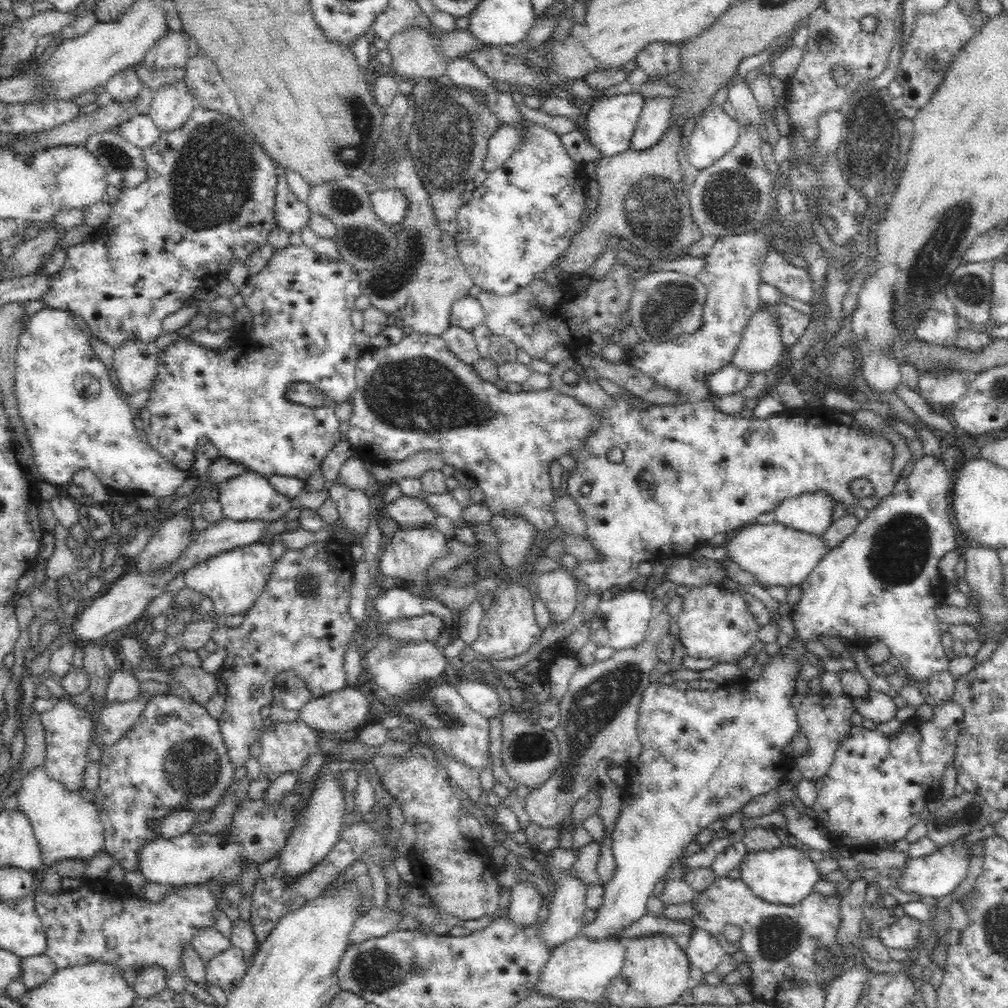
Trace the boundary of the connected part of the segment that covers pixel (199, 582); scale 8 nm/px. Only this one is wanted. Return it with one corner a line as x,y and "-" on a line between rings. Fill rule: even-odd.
262,540
208,556
200,564
185,571
185,586
210,598
214,603
212,612
217,616
225,618
246,613
262,594
272,574
276,560
272,557
269,546
270,540

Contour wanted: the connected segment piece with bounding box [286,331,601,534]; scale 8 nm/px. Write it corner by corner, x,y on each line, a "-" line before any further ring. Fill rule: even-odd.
413,331
408,336
404,336
399,344
394,344
385,348
372,347
362,351
361,356
357,359
356,368
356,380
357,386
350,399
344,402
334,401
314,389
312,385
307,383
295,383
290,386
289,392
286,392
287,400
308,408
336,408
339,404
352,404
353,412
349,418
349,429
347,431
347,438
349,444
352,446
356,453
362,450
370,451
375,460
384,461
402,461
413,456
412,454
420,452
420,450
435,450
442,455
442,459
446,461
446,465
453,466
458,471
465,472
472,480
474,480
479,487
483,490
486,504
490,509
490,512
507,512
508,514
517,514
527,518
537,530
538,533
548,533
549,528
554,526
556,522
554,499
555,492
554,486
551,484
550,477
550,464
552,462
558,462
565,456
574,456
576,451
579,451
586,443
587,438
599,427
599,420
601,417
600,411
592,409
592,407
578,402
572,396
568,396
562,392
556,391
556,389
546,388
546,390
518,392
518,394
512,394
512,392
501,391
495,384
484,381
475,371
474,368
468,363
461,362
448,348
445,346
444,341
441,340
441,336
426,335

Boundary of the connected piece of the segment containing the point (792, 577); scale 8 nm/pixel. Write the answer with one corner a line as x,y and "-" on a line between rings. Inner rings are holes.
776,521
770,524
754,522
735,530
725,541
725,547
728,549
730,560
742,570
753,574
757,582
761,582
766,588
801,585
830,550
821,536
802,532

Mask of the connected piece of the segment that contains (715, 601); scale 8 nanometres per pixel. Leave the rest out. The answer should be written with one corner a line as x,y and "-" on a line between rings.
707,584
701,587
690,587
683,598
682,612
678,616
679,638
687,648
687,654
702,659
712,659
717,663
739,663
748,650
758,642
758,632
762,628
752,615
745,598
740,593
724,589
721,585

